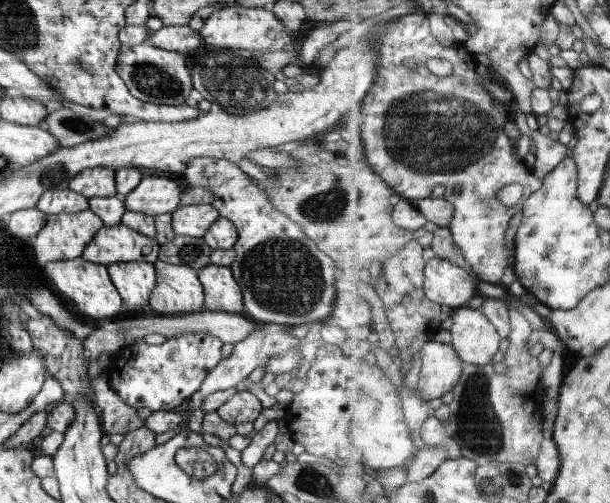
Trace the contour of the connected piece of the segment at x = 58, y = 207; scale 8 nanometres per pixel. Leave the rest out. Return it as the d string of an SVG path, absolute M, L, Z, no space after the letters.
M71 189L45 191L38 199L36 208L48 215L72 214L89 209L88 198Z

